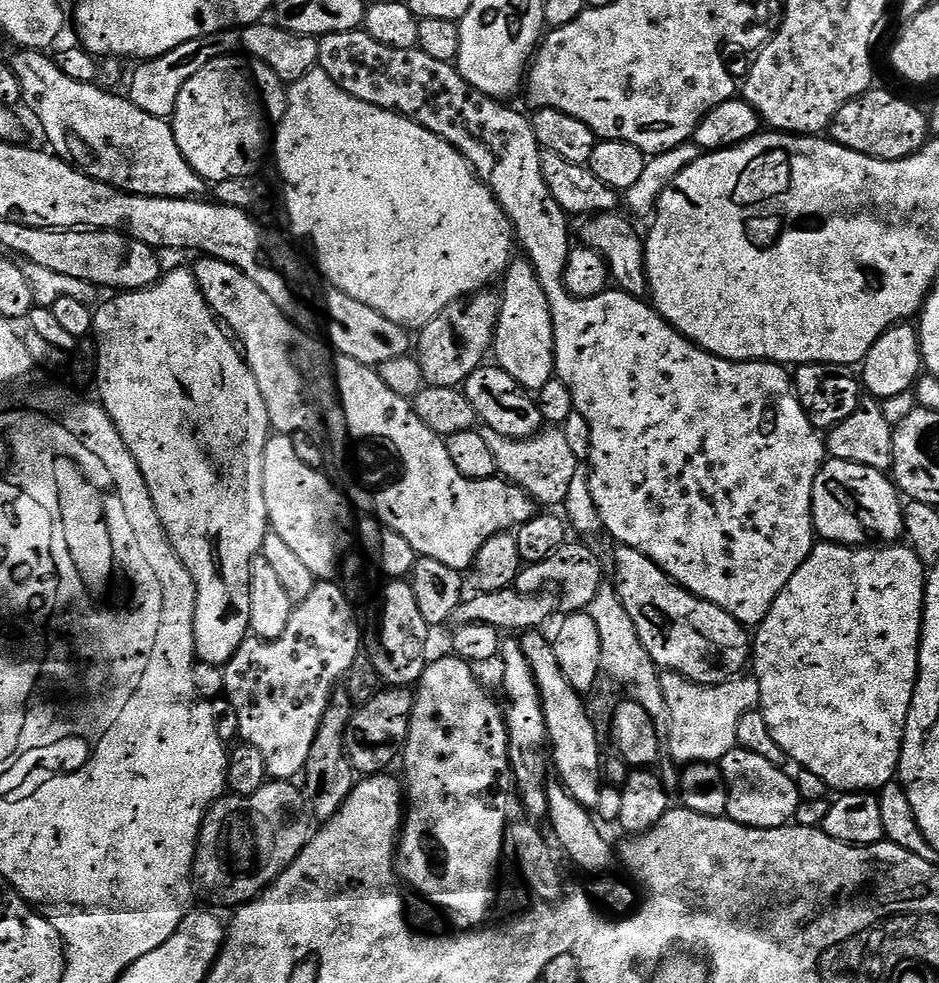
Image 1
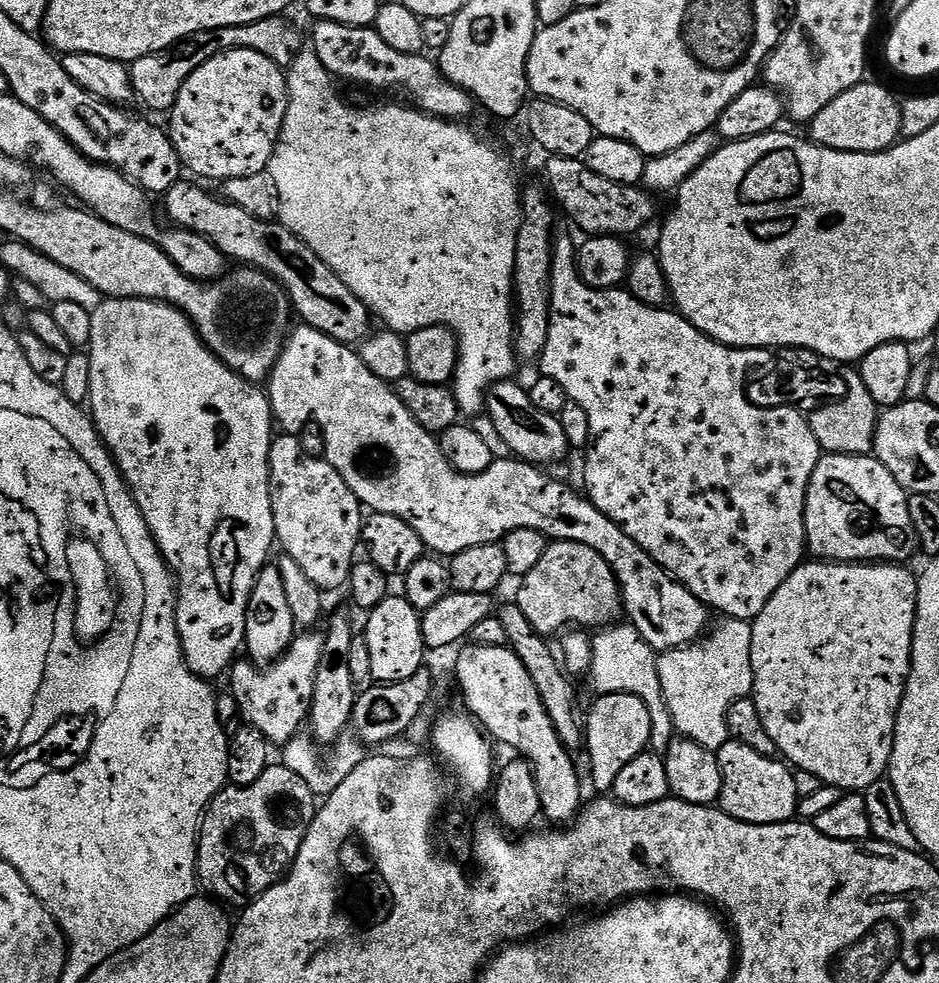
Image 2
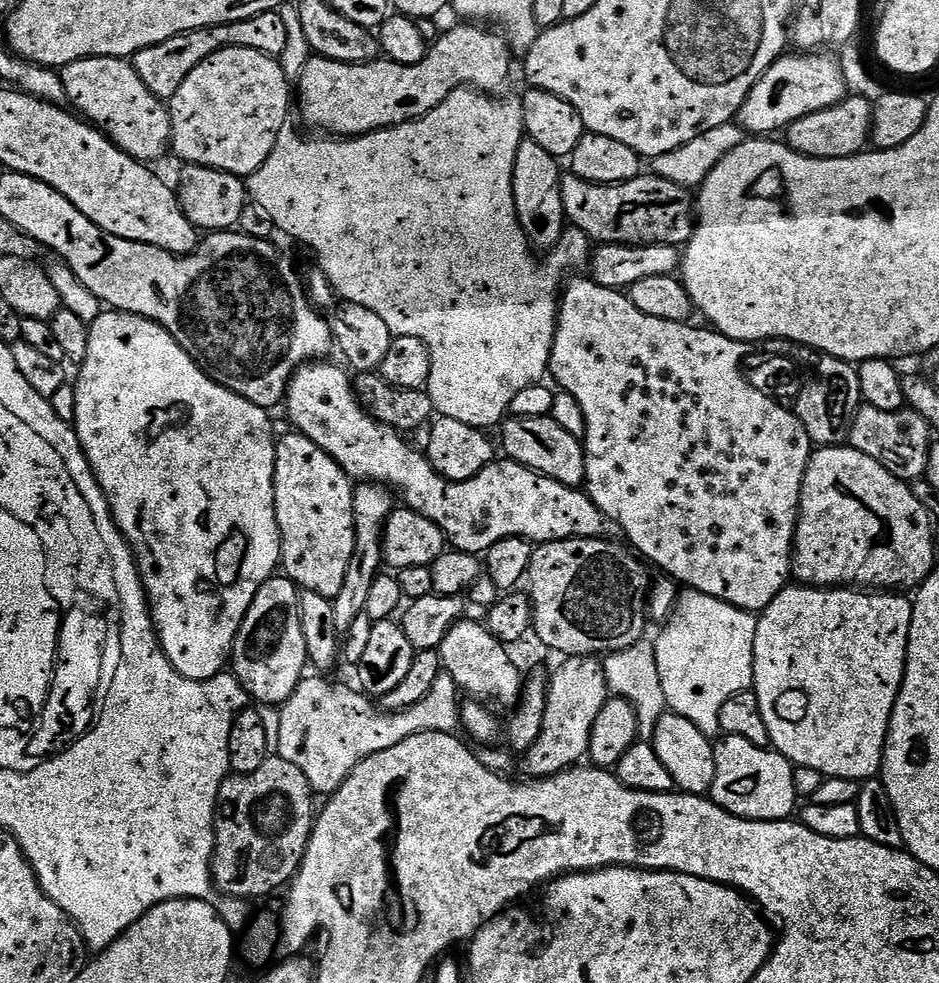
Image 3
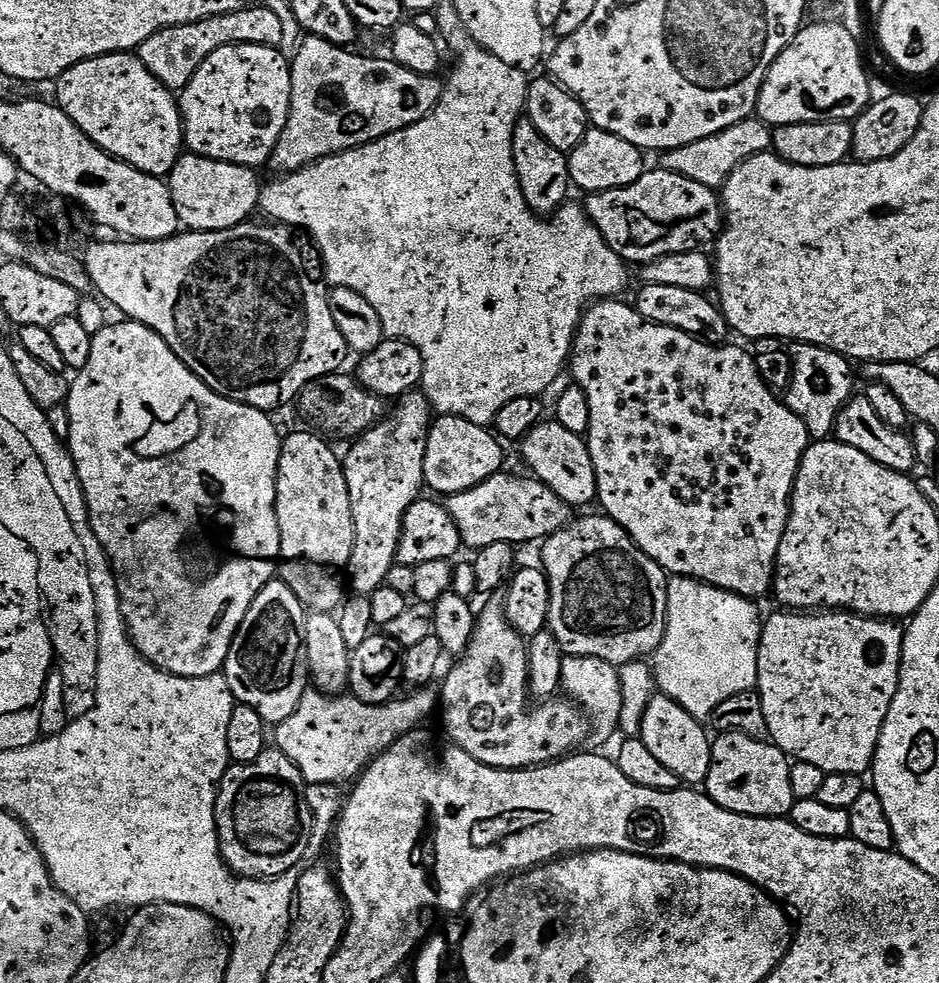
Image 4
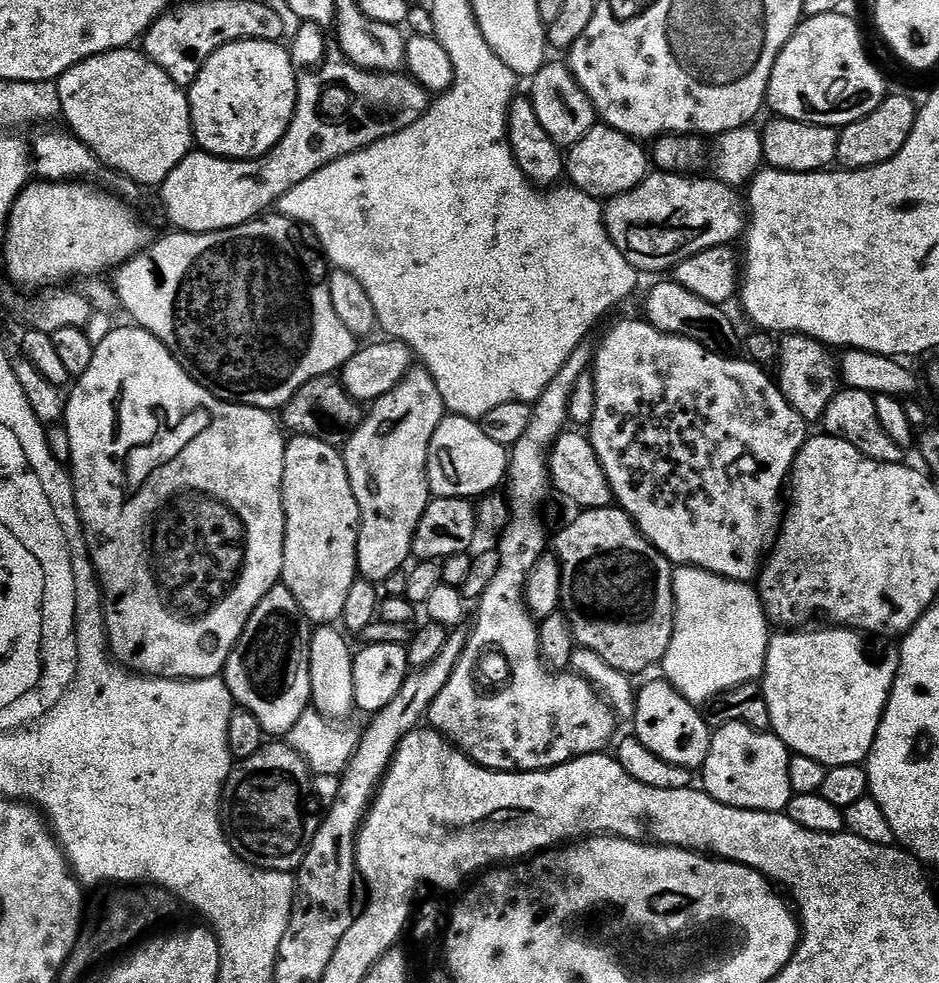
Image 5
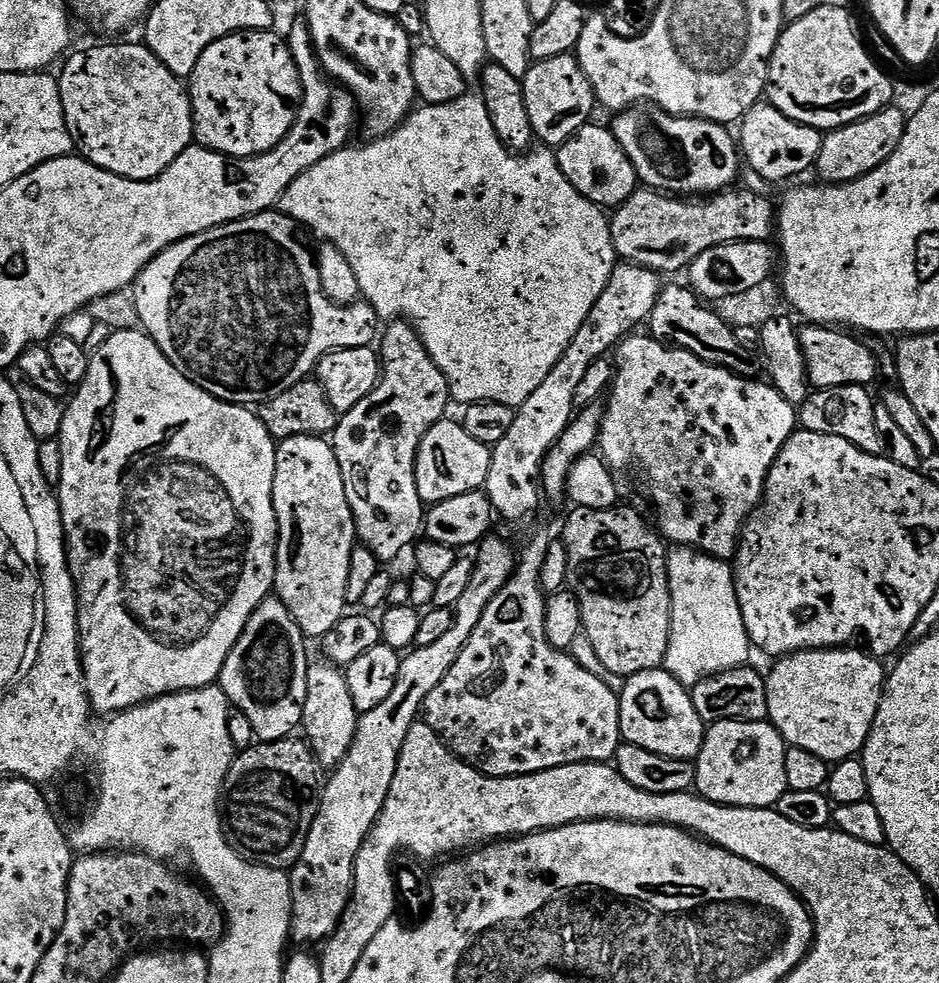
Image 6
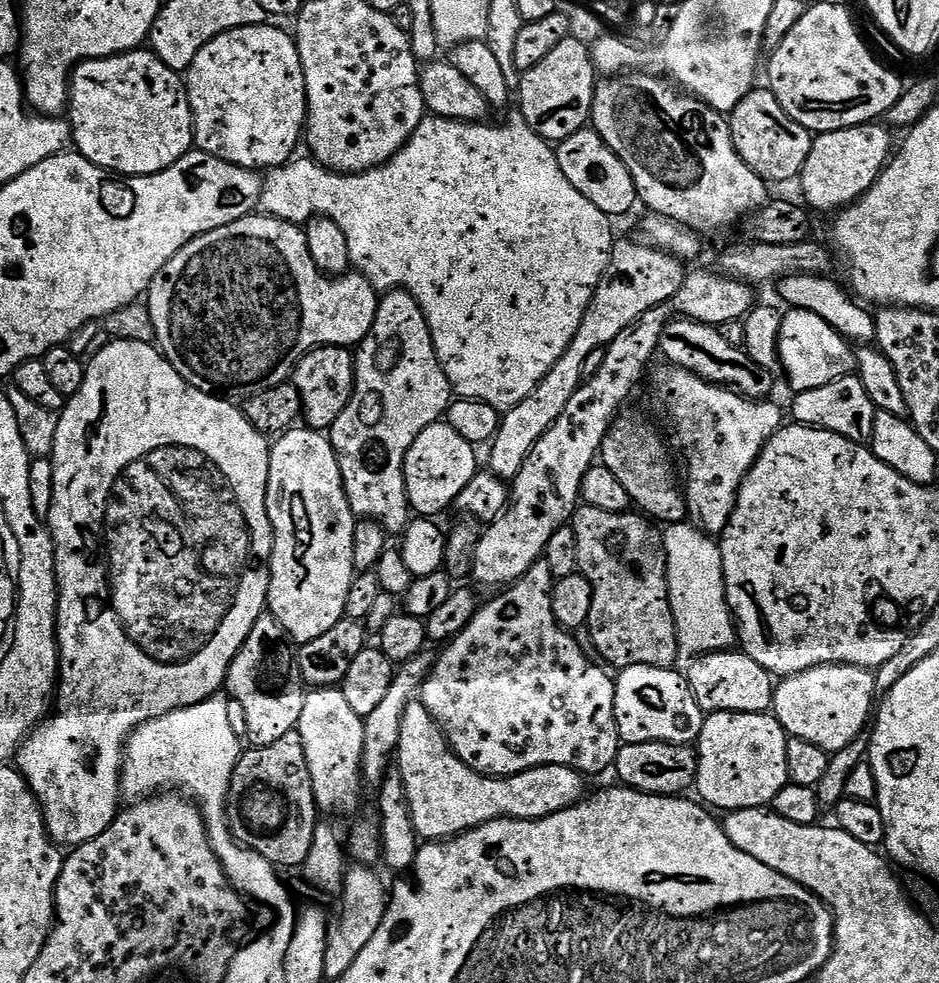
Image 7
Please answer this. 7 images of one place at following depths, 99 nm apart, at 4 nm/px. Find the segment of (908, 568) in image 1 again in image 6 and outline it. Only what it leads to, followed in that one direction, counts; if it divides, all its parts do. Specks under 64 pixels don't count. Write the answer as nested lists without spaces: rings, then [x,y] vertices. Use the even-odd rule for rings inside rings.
[[[856,646],[809,650],[791,653],[773,663],[776,665],[772,673],[766,676],[768,720],[791,747],[810,750],[810,754],[818,754],[818,758],[829,762],[850,760],[863,753],[886,683],[886,668],[880,665],[883,663],[867,651],[864,652],[859,652]]]

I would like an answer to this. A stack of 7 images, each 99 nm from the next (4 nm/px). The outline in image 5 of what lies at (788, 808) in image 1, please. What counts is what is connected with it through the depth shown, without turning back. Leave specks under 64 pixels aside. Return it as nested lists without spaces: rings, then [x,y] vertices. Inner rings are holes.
[[[722,724],[713,731],[702,775],[703,791],[728,808],[784,812],[794,795],[790,786],[790,753],[786,745],[771,731],[745,724]]]

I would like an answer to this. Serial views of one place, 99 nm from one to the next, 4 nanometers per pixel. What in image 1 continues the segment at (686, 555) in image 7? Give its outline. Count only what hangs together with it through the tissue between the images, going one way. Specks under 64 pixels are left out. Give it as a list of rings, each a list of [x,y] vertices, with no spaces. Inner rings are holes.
[[[665,671],[660,677],[662,694],[669,710],[667,755],[677,765],[716,764],[736,747],[736,727],[742,714],[760,707],[760,688],[755,679],[737,678],[727,684],[694,684],[677,672]]]

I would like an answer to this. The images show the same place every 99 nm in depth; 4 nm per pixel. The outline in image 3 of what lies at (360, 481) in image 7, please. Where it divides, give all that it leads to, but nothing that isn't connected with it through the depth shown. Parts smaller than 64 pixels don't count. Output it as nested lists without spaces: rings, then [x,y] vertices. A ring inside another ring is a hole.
[[[360,482],[355,485],[354,508],[356,510],[356,545],[354,558],[350,558],[350,570],[346,572],[346,582],[342,590],[332,600],[334,606],[334,626],[341,634],[347,634],[354,626],[354,618],[364,615],[366,597],[370,595],[370,586],[374,586],[376,577],[381,575],[384,564],[384,525],[394,510],[393,493],[382,484]]]

